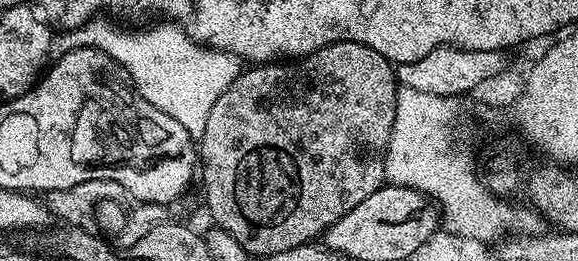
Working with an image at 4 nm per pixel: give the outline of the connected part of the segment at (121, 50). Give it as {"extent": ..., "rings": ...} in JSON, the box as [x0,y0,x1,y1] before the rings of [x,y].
{"extent":[51,16,241,139],"rings":[[[96,16],[83,26],[77,26],[74,30],[60,29],[51,39],[51,54],[58,56],[67,54],[84,46],[85,48],[97,48],[105,52],[105,56],[112,58],[117,65],[127,73],[130,85],[153,108],[161,108],[165,116],[173,116],[182,130],[187,130],[192,139],[198,138],[205,132],[205,120],[209,120],[209,108],[217,104],[217,96],[237,80],[241,73],[241,60],[236,54],[214,50],[212,46],[203,46],[200,42],[193,41],[180,26],[170,20],[159,20],[156,26],[148,30],[122,30],[111,22],[106,22],[106,17]]]}

